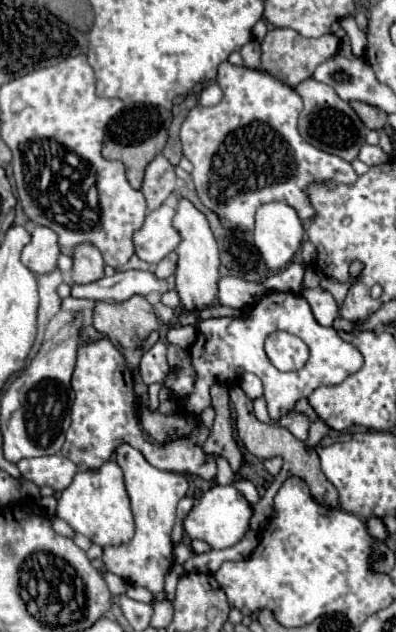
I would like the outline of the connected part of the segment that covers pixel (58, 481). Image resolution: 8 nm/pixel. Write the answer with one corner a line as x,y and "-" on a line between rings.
47,455
47,457
33,457
33,459
23,459
17,463
23,479
35,483
37,487
51,487
53,491
63,491
67,485
71,485
77,465
69,461
63,455

